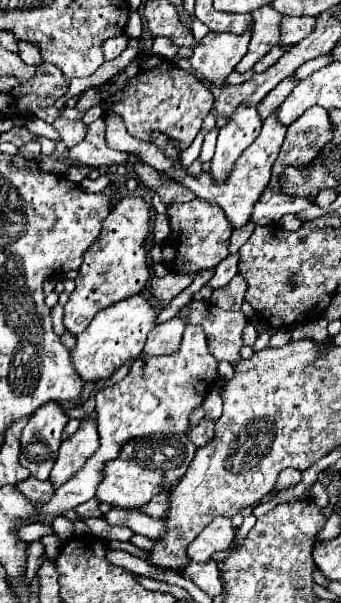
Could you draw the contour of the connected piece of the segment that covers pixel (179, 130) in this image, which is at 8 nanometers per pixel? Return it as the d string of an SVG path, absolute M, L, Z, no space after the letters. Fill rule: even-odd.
M137 55L135 61L125 71L117 73L109 83L101 85L99 89L87 89L81 95L77 109L87 111L97 103L101 103L105 111L121 115L127 131L133 137L151 141L151 135L159 131L163 135L169 135L173 143L179 143L179 151L185 151L197 137L203 117L213 109L213 95L203 83L173 65L173 61L161 59L157 55Z

